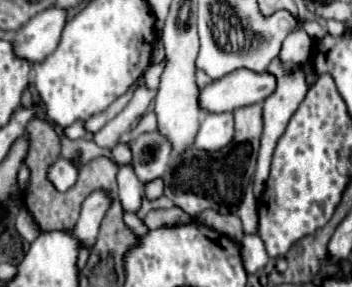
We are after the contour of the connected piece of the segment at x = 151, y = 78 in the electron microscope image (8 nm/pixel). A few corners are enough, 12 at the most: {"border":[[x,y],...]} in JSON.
{"border":[[165,61],[145,71],[145,85],[157,89]]}

